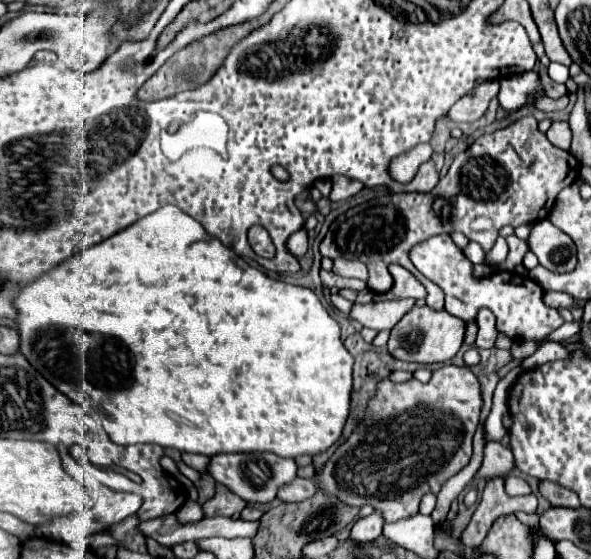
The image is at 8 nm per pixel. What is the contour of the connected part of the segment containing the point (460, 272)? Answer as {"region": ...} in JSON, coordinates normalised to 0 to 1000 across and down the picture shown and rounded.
{"region":[[[739,419],[702,436],[692,447],[692,465],[719,497],[736,504],[753,522],[753,555],[783,576],[804,572],[814,551],[827,551],[838,565],[841,594],[858,597],[865,608],[919,608],[956,576],[942,555],[919,544],[919,519],[892,490],[878,490],[871,483],[838,483],[831,494],[807,497],[800,490],[800,472],[770,440],[760,419]]]}

